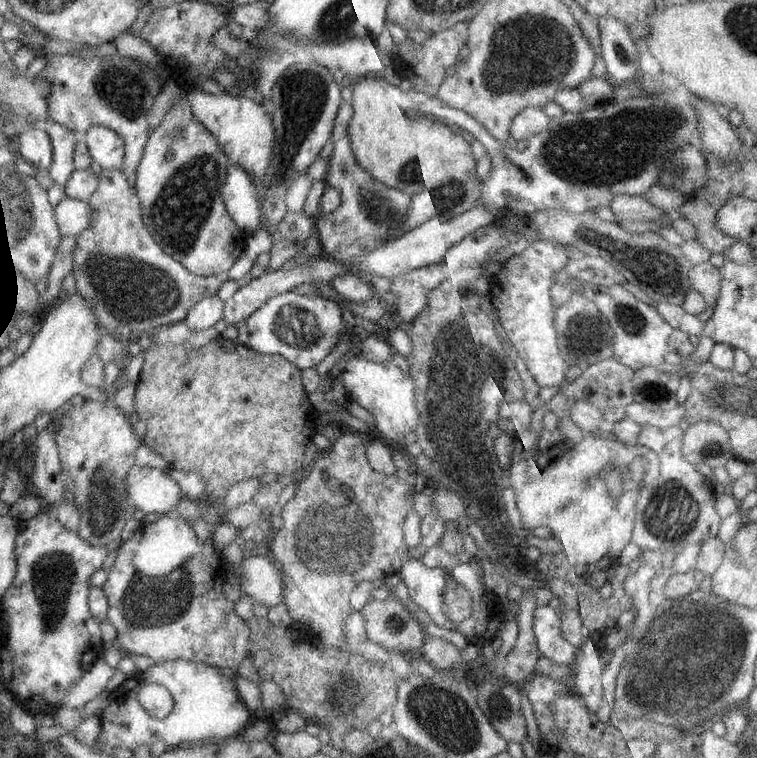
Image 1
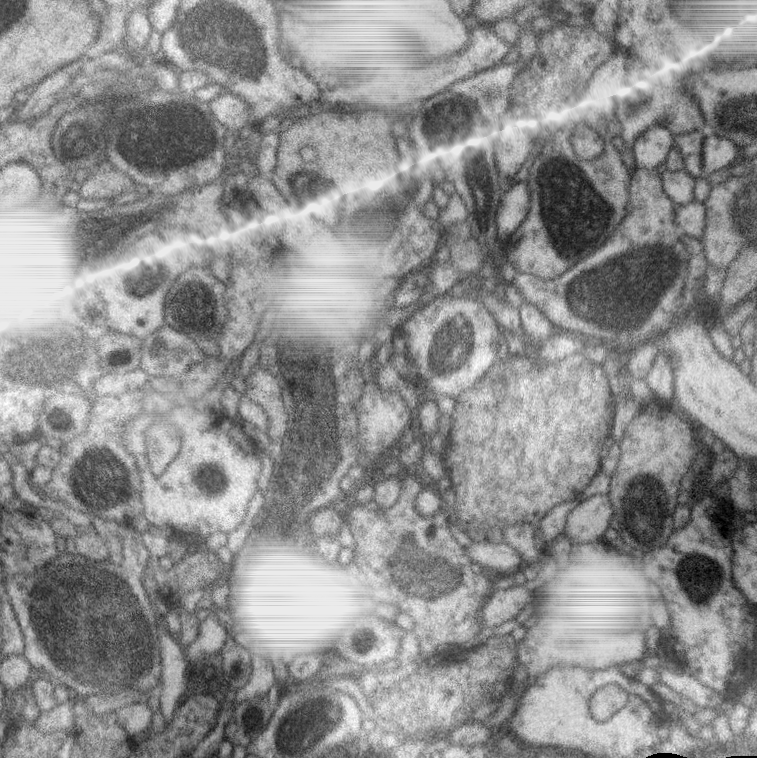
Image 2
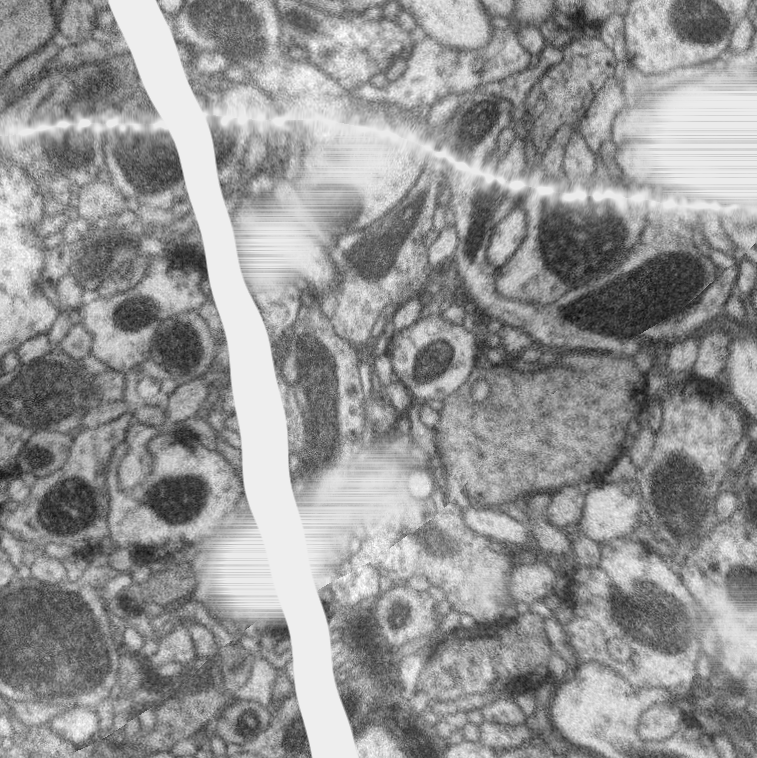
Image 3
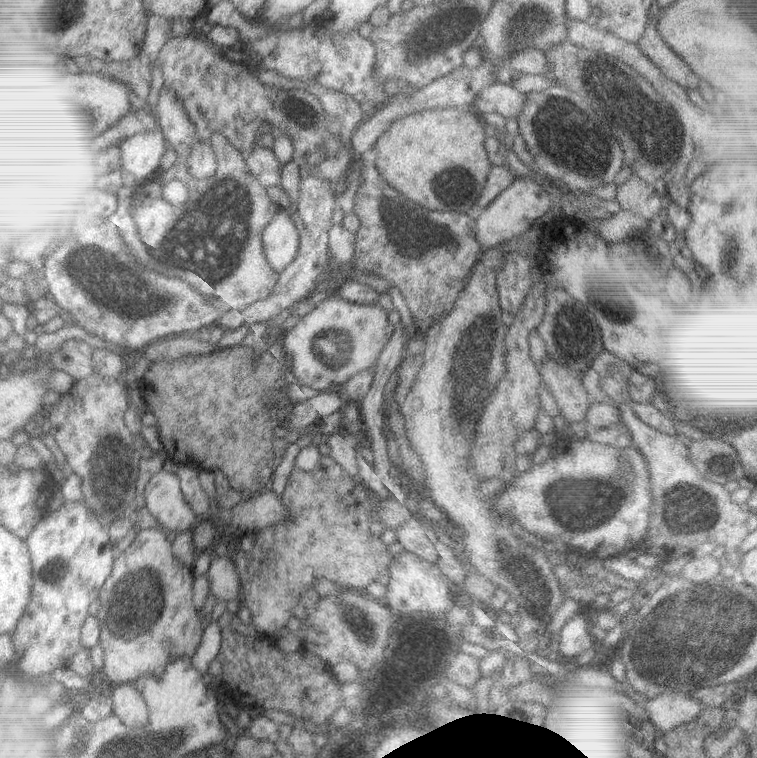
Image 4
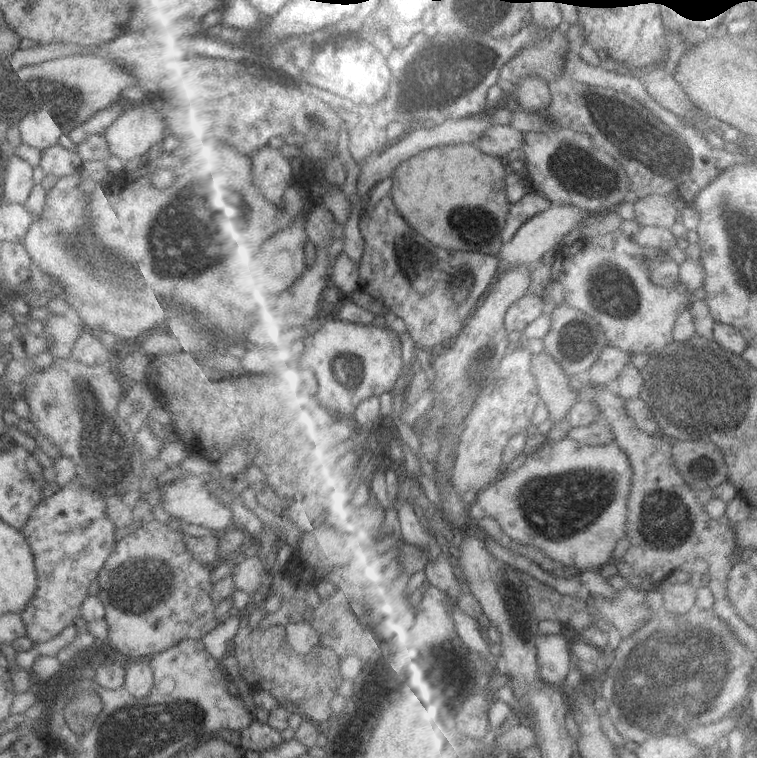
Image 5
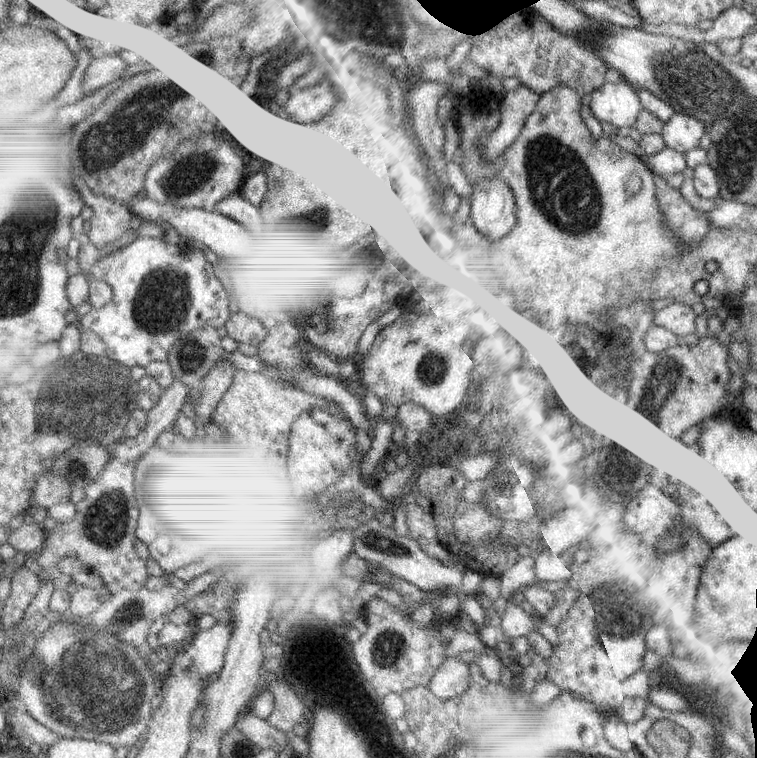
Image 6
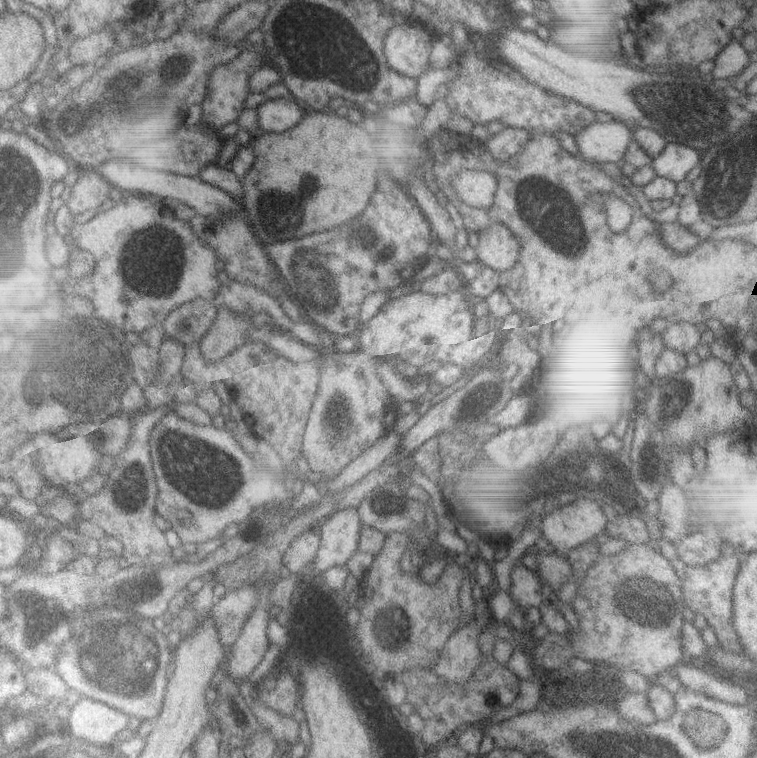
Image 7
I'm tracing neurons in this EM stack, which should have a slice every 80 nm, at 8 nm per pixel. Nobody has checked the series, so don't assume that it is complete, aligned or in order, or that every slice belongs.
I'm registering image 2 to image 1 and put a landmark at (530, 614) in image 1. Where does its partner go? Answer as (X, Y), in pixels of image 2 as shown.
(230, 618)

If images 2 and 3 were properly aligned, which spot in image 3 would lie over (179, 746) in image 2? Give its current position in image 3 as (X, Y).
(159, 741)

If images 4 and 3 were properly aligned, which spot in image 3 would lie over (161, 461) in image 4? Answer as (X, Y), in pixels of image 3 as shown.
(609, 476)

